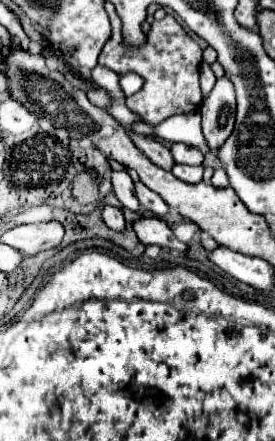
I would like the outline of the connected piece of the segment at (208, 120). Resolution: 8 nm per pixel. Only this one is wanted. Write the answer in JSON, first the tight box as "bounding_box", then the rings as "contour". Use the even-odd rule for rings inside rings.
{"bounding_box":[201,78,235,154],"contour":[[[219,78],[201,106],[201,130],[213,154],[231,136],[235,124],[235,90],[227,78]]]}

